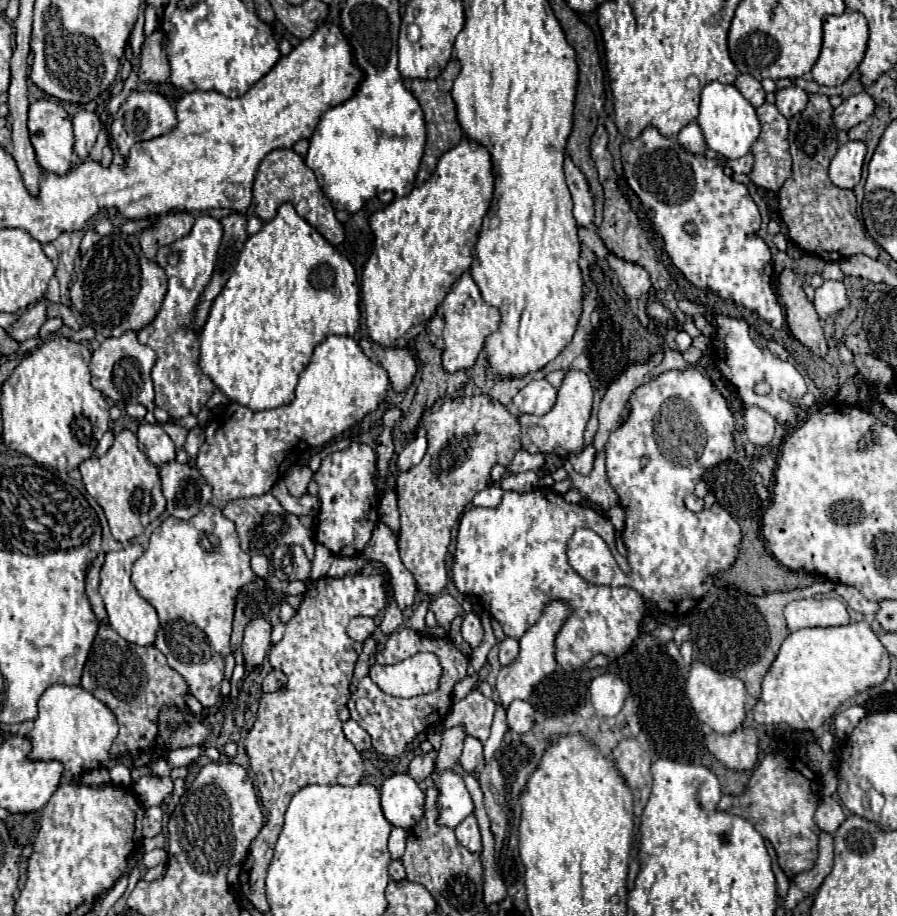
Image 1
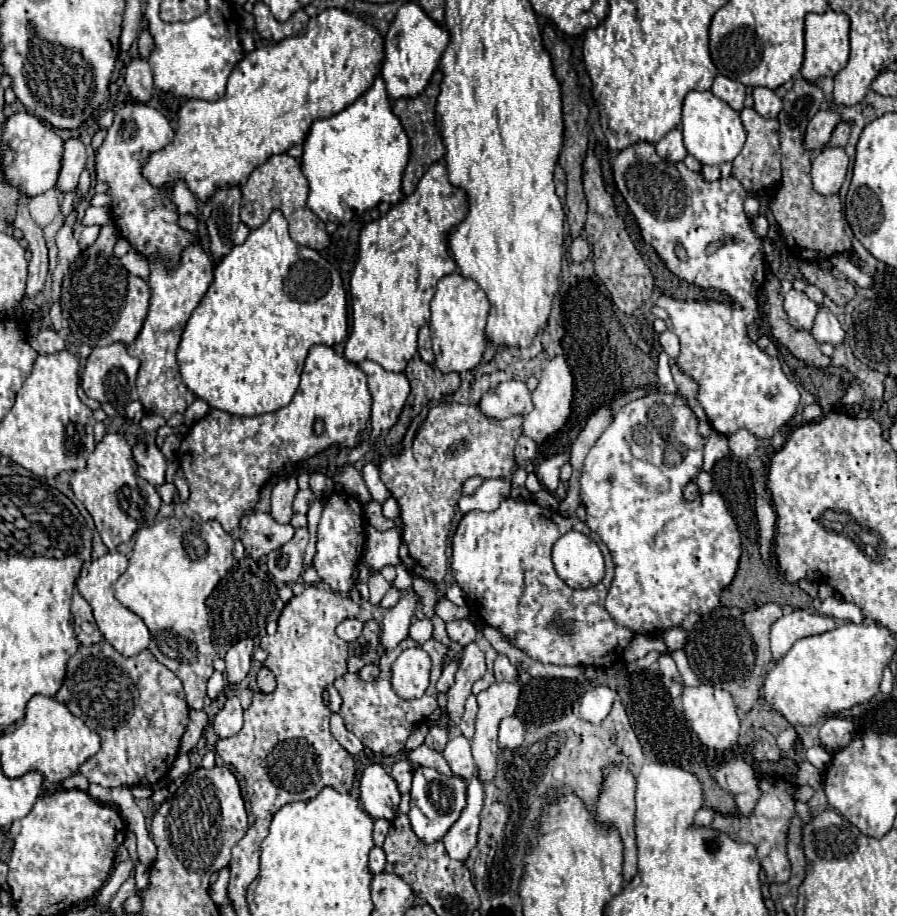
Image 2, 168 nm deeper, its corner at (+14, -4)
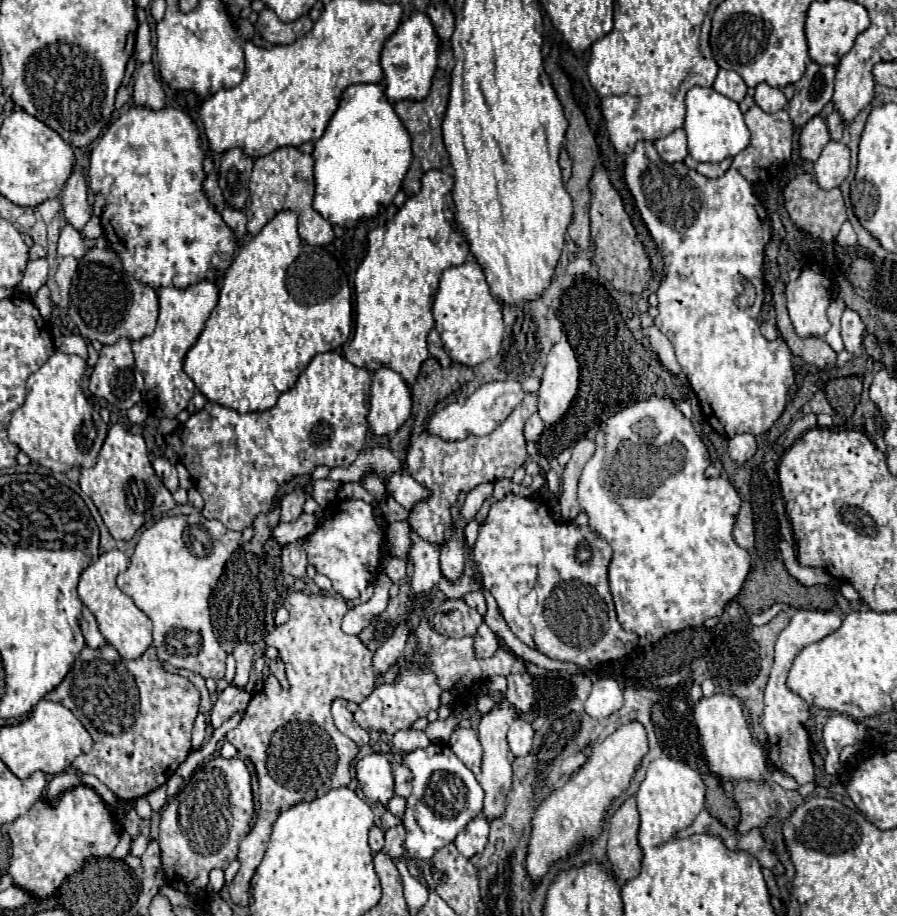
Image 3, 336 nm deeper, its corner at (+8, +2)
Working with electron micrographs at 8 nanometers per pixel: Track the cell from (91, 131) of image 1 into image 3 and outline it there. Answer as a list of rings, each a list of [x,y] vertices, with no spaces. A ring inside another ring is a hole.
[[[74,168],[60,194],[60,200],[62,200],[62,210],[66,216],[66,222],[70,226],[74,226],[82,236],[84,236],[84,232],[82,232],[84,224],[92,216],[92,206],[88,204],[86,194],[88,194],[88,186],[86,186],[84,174],[82,174],[82,170]]]

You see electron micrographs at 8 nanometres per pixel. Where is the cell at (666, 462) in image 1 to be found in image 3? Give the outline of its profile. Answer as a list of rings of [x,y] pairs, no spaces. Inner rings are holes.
[[[648,398],[644,402],[636,402],[636,404],[620,410],[612,418],[608,418],[598,428],[598,432],[594,436],[594,444],[596,444],[596,452],[588,460],[588,464],[584,466],[582,476],[580,476],[578,502],[580,502],[582,512],[586,512],[586,516],[588,516],[590,530],[596,536],[604,538],[614,550],[610,566],[608,566],[608,580],[610,580],[610,590],[614,596],[614,604],[616,604],[616,612],[618,612],[618,620],[620,620],[622,628],[628,632],[636,632],[638,636],[644,636],[650,642],[658,642],[664,634],[680,632],[680,630],[686,630],[692,626],[702,626],[704,620],[708,620],[712,616],[722,616],[724,606],[732,598],[736,598],[738,592],[742,590],[742,584],[750,570],[750,554],[744,548],[740,548],[732,536],[734,520],[736,520],[742,500],[732,484],[710,484],[710,480],[704,476],[704,470],[710,466],[710,454],[708,454],[706,444],[694,430],[692,422],[678,410],[678,406],[670,398]]]

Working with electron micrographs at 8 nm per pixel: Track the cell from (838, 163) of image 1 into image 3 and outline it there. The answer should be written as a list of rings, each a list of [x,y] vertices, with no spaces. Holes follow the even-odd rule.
[[[830,140],[822,150],[818,164],[814,164],[814,176],[818,186],[824,190],[836,188],[846,180],[848,172],[850,172],[850,148],[842,142]]]

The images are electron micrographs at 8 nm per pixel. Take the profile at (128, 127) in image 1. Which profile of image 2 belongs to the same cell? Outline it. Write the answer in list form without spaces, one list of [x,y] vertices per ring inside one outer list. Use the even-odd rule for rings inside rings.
[[[128,102],[114,116],[114,124],[108,128],[102,146],[96,152],[96,176],[110,184],[108,194],[112,196],[112,214],[118,224],[118,232],[144,256],[166,258],[172,266],[178,262],[182,248],[198,238],[198,234],[184,232],[178,228],[178,214],[174,206],[166,202],[168,190],[154,188],[140,174],[140,166],[150,152],[156,152],[170,144],[174,130],[164,114],[148,104]]]

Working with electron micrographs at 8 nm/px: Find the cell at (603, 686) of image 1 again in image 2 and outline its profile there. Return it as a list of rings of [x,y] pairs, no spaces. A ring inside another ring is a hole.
[[[594,686],[588,692],[584,692],[580,700],[582,720],[588,720],[592,724],[602,722],[608,716],[614,698],[616,698],[616,692],[610,690],[608,686]]]

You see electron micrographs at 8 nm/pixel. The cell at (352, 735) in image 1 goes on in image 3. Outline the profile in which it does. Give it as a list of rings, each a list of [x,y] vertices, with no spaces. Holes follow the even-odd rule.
[[[336,700],[331,706],[332,718],[334,718],[334,724],[336,728],[346,734],[348,738],[352,738],[358,746],[366,746],[368,744],[368,732],[364,728],[360,728],[360,724],[354,720],[352,712],[348,712],[346,708],[346,702],[344,700]]]

